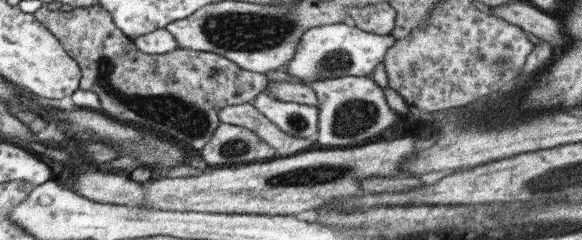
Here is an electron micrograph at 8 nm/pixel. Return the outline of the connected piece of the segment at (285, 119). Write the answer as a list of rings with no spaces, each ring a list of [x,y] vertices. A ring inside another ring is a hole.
[[[263,91],[254,98],[252,106],[281,132],[295,138],[309,138],[317,133],[317,107],[275,100]]]

